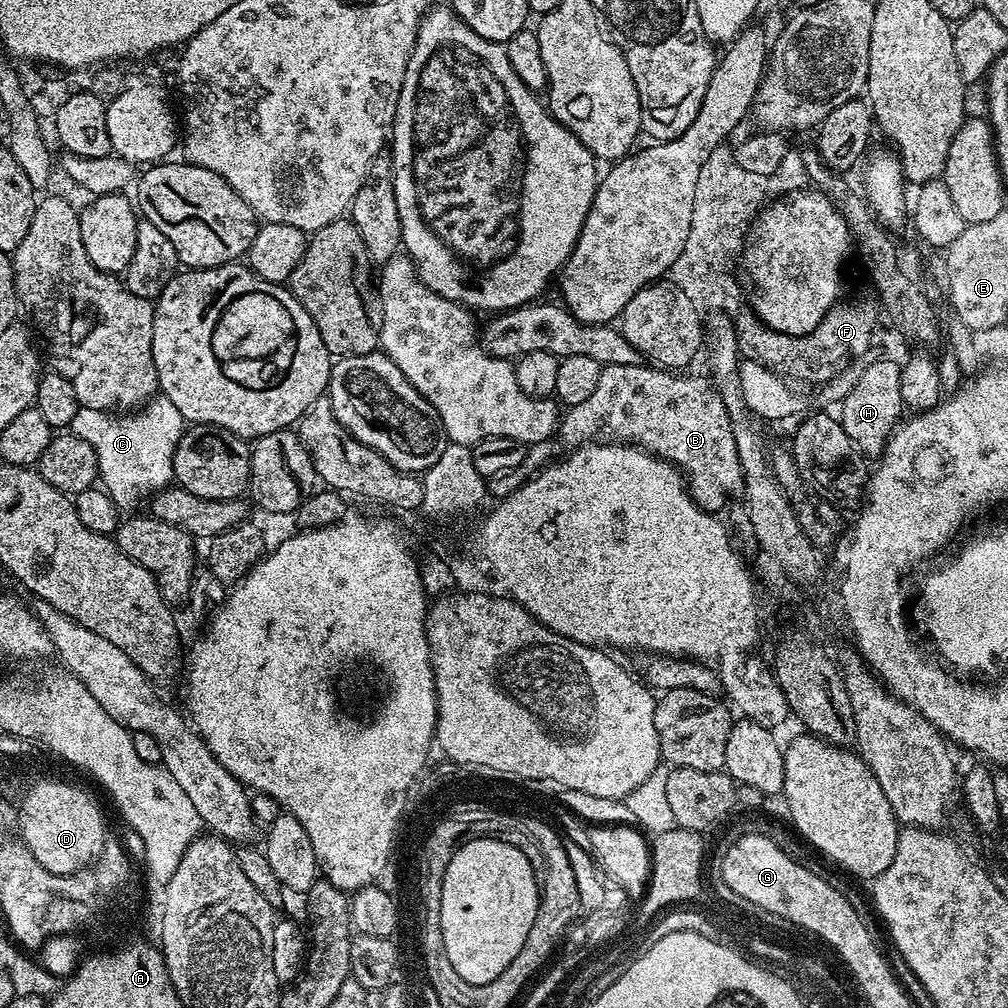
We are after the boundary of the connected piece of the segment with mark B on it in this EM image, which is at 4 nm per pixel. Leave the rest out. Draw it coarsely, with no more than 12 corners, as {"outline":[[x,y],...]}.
{"outline":[[601,367],[563,413],[571,450],[601,438],[675,464],[718,510],[744,486],[707,375]]}

